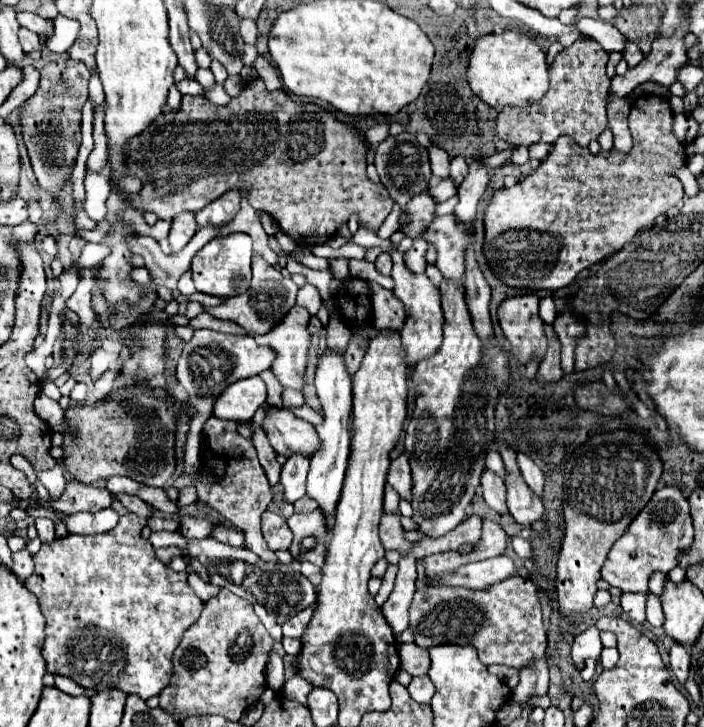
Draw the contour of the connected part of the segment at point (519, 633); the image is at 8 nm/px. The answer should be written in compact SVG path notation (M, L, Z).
M508 577L486 589L464 589L464 587L426 587L416 589L408 607L410 623L408 629L414 635L414 643L428 649L434 645L472 645L478 649L478 659L484 665L502 663L508 667L524 667L532 659L546 657L548 637L542 625L542 609L536 593L536 583L530 577Z

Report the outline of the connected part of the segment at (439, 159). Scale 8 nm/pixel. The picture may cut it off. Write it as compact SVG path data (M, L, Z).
M430 145L430 163L432 163L432 175L438 179L446 179L448 177L448 169L450 169L450 159L448 153L442 151L436 145Z

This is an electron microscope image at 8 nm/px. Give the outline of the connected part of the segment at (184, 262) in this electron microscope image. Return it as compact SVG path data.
M204 227L198 229L198 233L192 237L192 241L178 253L174 255L164 255L160 245L152 237L136 237L128 241L128 247L132 253L138 253L146 259L146 269L152 275L152 283L166 285L168 289L176 289L178 279L190 269L190 261L196 251L200 251L210 239L214 239L218 229L214 227Z

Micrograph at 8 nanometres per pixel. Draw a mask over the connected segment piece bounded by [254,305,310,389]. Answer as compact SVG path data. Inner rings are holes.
M294 305L288 311L288 315L284 315L284 319L272 331L268 331L264 335L254 335L258 345L266 345L266 347L272 347L272 351L276 351L276 363L272 363L272 373L282 383L282 387L302 389L302 385L304 385L304 369L306 369L308 347L310 347L308 321L310 321L310 313L304 307Z

